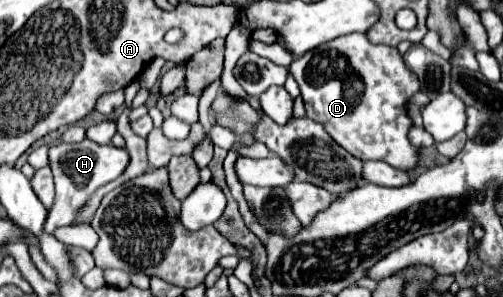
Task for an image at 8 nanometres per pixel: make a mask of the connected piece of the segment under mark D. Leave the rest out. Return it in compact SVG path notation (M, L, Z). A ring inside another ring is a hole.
M353 32L295 58L289 72L301 88L307 118L323 124L349 154L359 160L383 160L399 170L417 166L417 148L407 138L413 126L407 102L419 92L419 80L405 66L397 48L371 44L365 34Z

